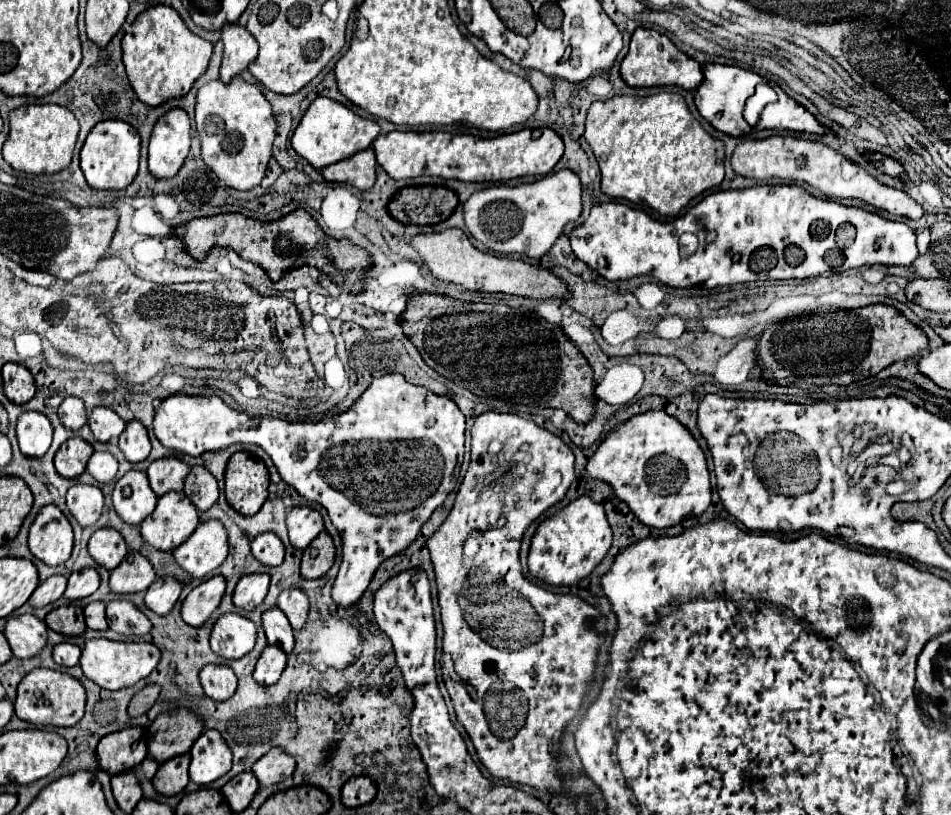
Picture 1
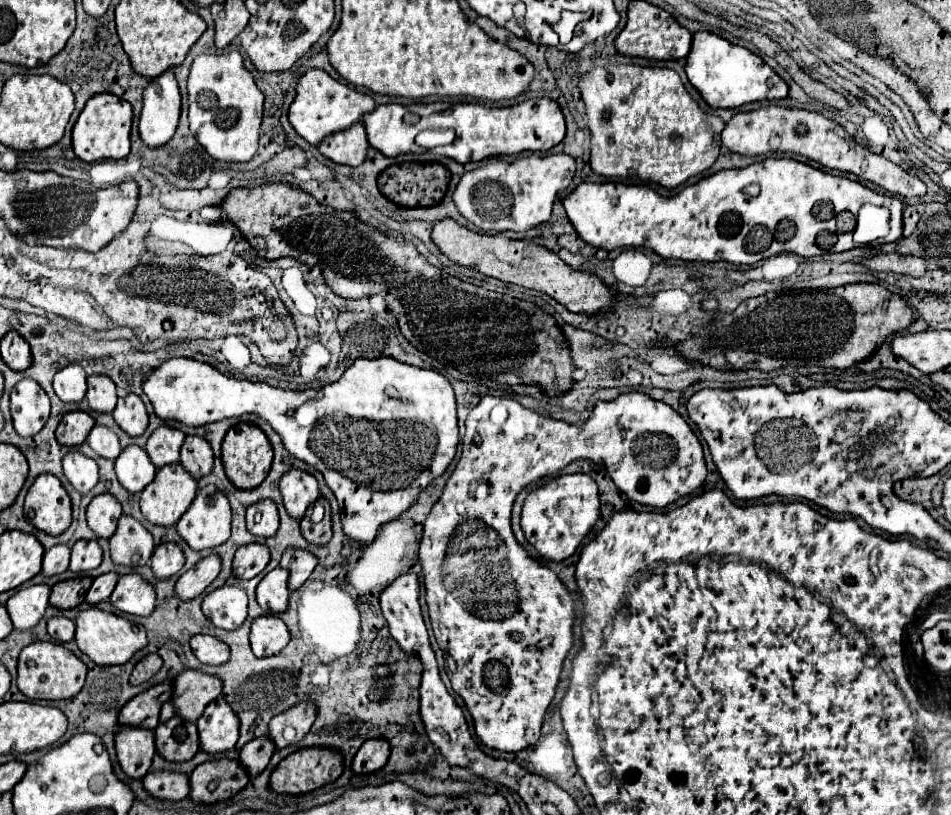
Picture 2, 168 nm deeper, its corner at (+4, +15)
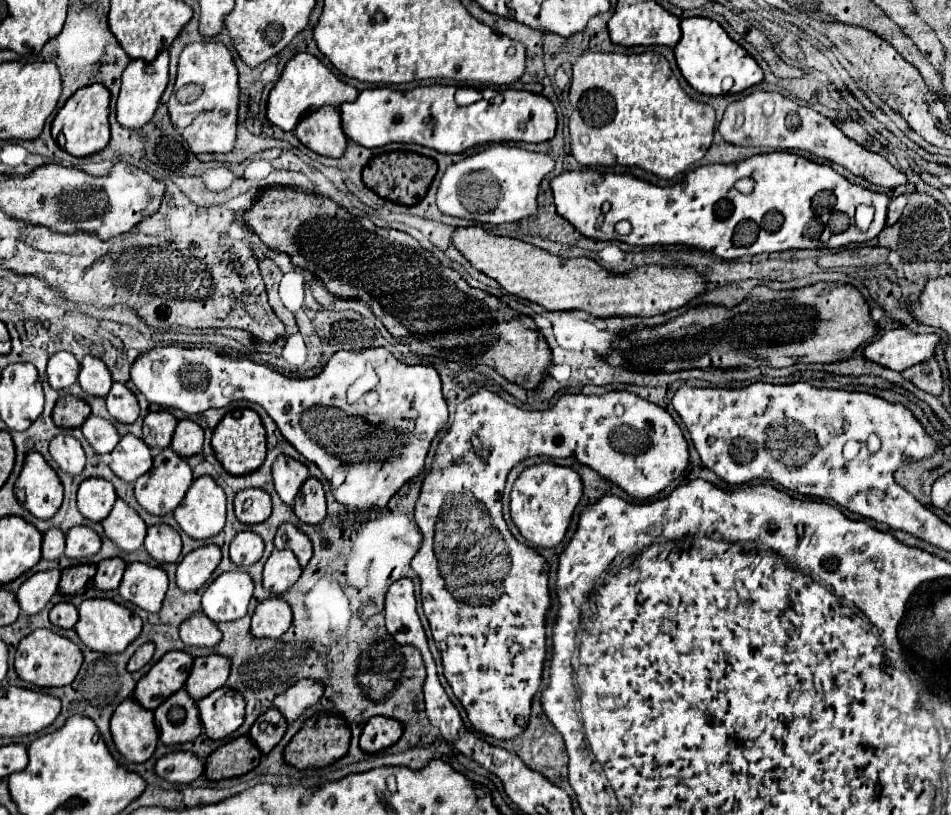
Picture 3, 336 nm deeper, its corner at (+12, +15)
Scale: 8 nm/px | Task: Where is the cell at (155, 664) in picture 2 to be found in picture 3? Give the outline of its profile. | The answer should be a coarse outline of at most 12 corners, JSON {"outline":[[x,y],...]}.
{"outline":[[143,644],[129,660],[127,670],[143,668],[155,652],[155,644]]}

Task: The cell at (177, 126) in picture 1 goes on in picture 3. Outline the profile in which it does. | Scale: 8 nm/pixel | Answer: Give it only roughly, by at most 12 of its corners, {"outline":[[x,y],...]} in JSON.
{"outline":[[169,54],[131,60],[121,76],[117,120],[147,124],[169,82]]}

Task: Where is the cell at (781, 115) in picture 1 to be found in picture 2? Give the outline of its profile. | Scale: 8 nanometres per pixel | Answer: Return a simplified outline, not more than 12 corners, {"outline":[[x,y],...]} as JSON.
{"outline":[[693,34],[689,82],[711,108],[783,100],[757,54]]}

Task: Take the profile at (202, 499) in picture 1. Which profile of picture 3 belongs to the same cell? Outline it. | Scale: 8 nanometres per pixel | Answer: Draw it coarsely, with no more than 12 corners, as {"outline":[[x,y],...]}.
{"outline":[[179,420],[171,448],[193,456],[203,446],[203,428]]}

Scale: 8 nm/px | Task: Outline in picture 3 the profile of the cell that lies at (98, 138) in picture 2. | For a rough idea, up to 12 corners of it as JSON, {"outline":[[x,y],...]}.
{"outline":[[79,88],[57,112],[53,138],[73,156],[109,144],[109,92]]}

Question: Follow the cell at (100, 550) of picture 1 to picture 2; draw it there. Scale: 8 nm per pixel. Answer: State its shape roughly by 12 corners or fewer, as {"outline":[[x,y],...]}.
{"outline":[[99,494],[87,508],[87,524],[109,540],[117,530],[121,506]]}

